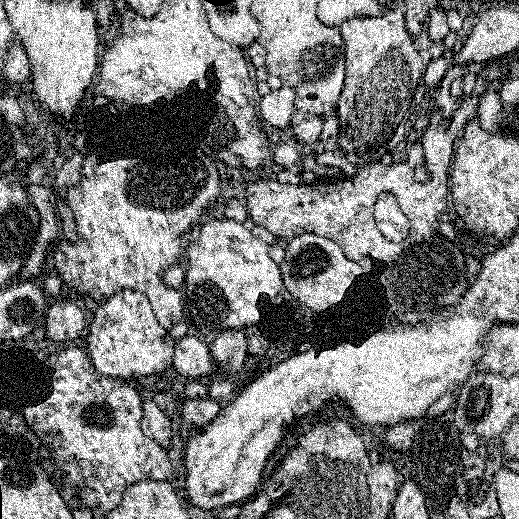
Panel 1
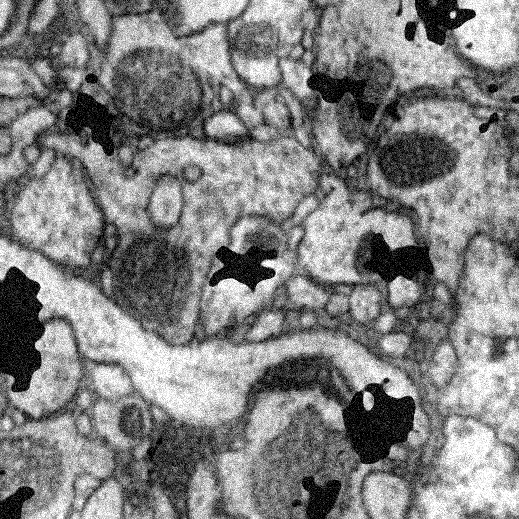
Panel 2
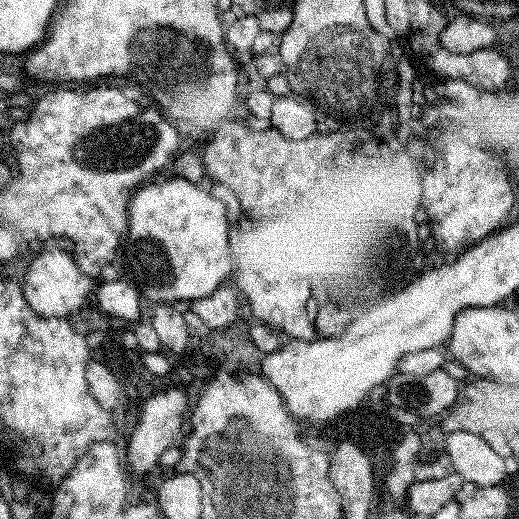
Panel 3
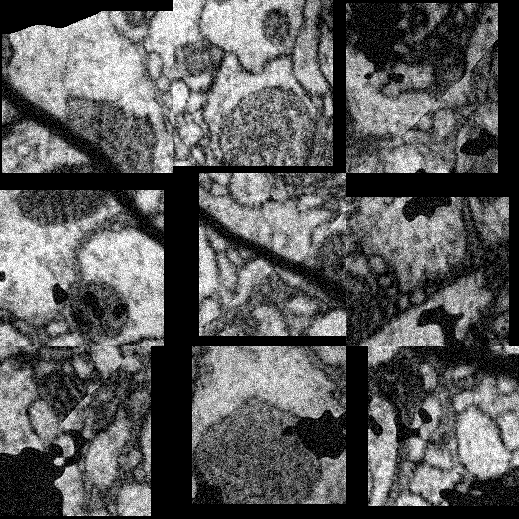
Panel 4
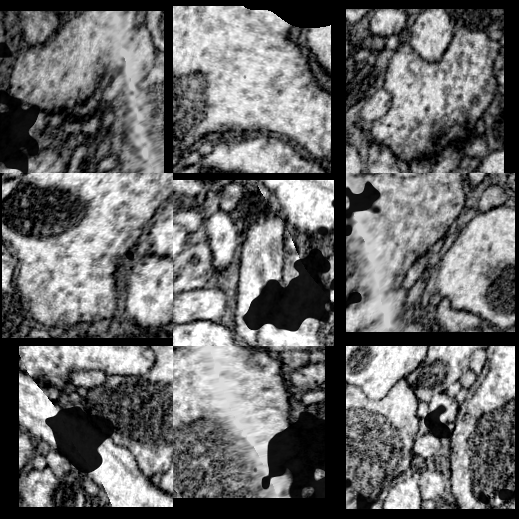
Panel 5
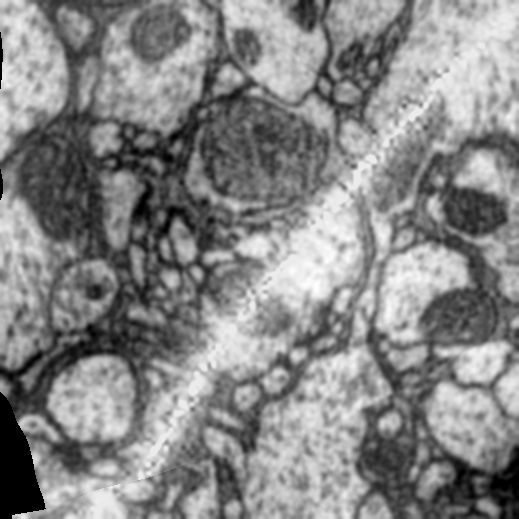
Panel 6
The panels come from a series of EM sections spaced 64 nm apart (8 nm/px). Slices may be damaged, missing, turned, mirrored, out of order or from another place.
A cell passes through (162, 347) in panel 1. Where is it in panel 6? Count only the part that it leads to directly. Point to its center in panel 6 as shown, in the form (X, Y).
(518, 384)

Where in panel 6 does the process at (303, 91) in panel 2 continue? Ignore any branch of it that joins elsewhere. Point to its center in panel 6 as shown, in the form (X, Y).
(346, 95)

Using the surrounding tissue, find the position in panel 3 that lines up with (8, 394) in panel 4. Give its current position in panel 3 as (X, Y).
(67, 361)

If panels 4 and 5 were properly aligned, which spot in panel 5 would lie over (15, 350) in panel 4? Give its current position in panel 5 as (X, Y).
(411, 42)

